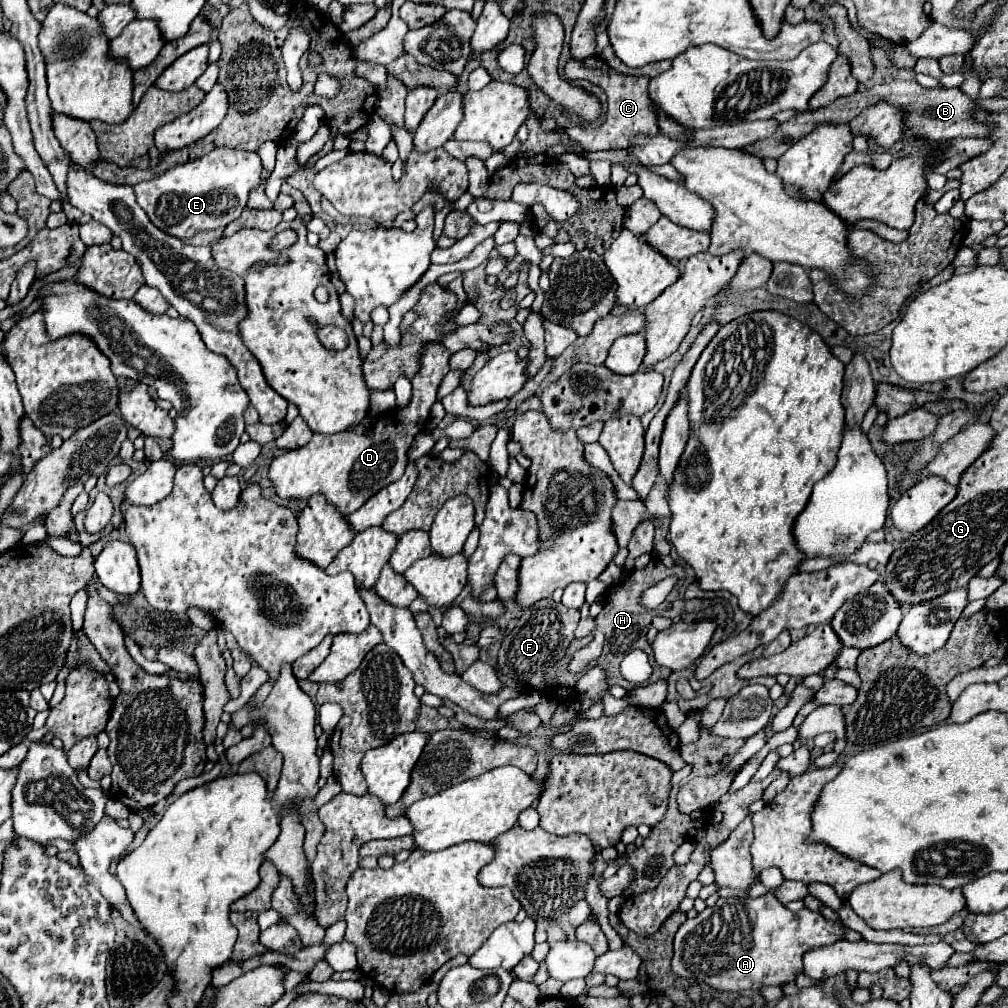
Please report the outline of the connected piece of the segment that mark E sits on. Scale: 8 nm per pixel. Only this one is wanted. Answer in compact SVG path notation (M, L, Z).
M217 148L203 158L169 168L153 180L139 182L135 196L149 220L169 236L189 240L197 232L217 230L237 220L247 206L249 192L261 184L261 158L255 152Z

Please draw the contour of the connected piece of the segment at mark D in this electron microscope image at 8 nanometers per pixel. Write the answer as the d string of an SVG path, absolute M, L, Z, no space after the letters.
M439 344L425 346L421 356L421 370L411 380L413 398L401 410L389 410L375 426L371 436L361 436L353 432L341 432L333 436L313 434L311 442L299 450L283 452L269 466L269 480L275 494L283 500L309 500L313 494L323 494L325 500L343 516L359 510L371 496L381 488L397 482L407 466L407 450L415 436L427 426L427 418L433 402L437 400L437 388L443 376L449 372L449 350Z

